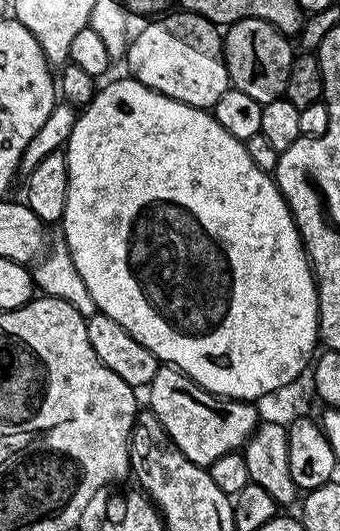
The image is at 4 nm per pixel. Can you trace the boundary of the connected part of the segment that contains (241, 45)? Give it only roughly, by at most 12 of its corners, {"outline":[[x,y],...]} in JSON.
{"outline":[[246,18],[222,37],[231,87],[281,99],[294,48]]}

